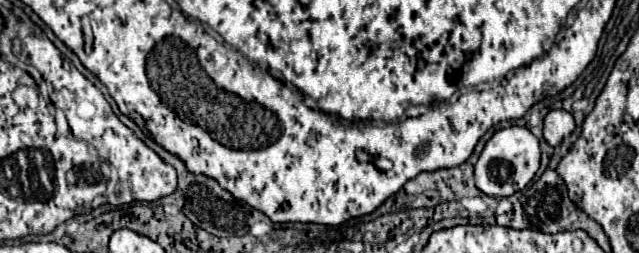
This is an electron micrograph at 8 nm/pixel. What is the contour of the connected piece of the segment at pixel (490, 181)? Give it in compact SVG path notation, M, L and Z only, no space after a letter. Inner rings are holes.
M508 127L508 129L498 129L490 141L484 145L476 165L474 165L474 173L476 173L476 187L490 195L490 197L508 197L514 195L516 191L524 189L530 179L536 175L540 167L540 143L538 139L532 135L530 129L526 127Z

